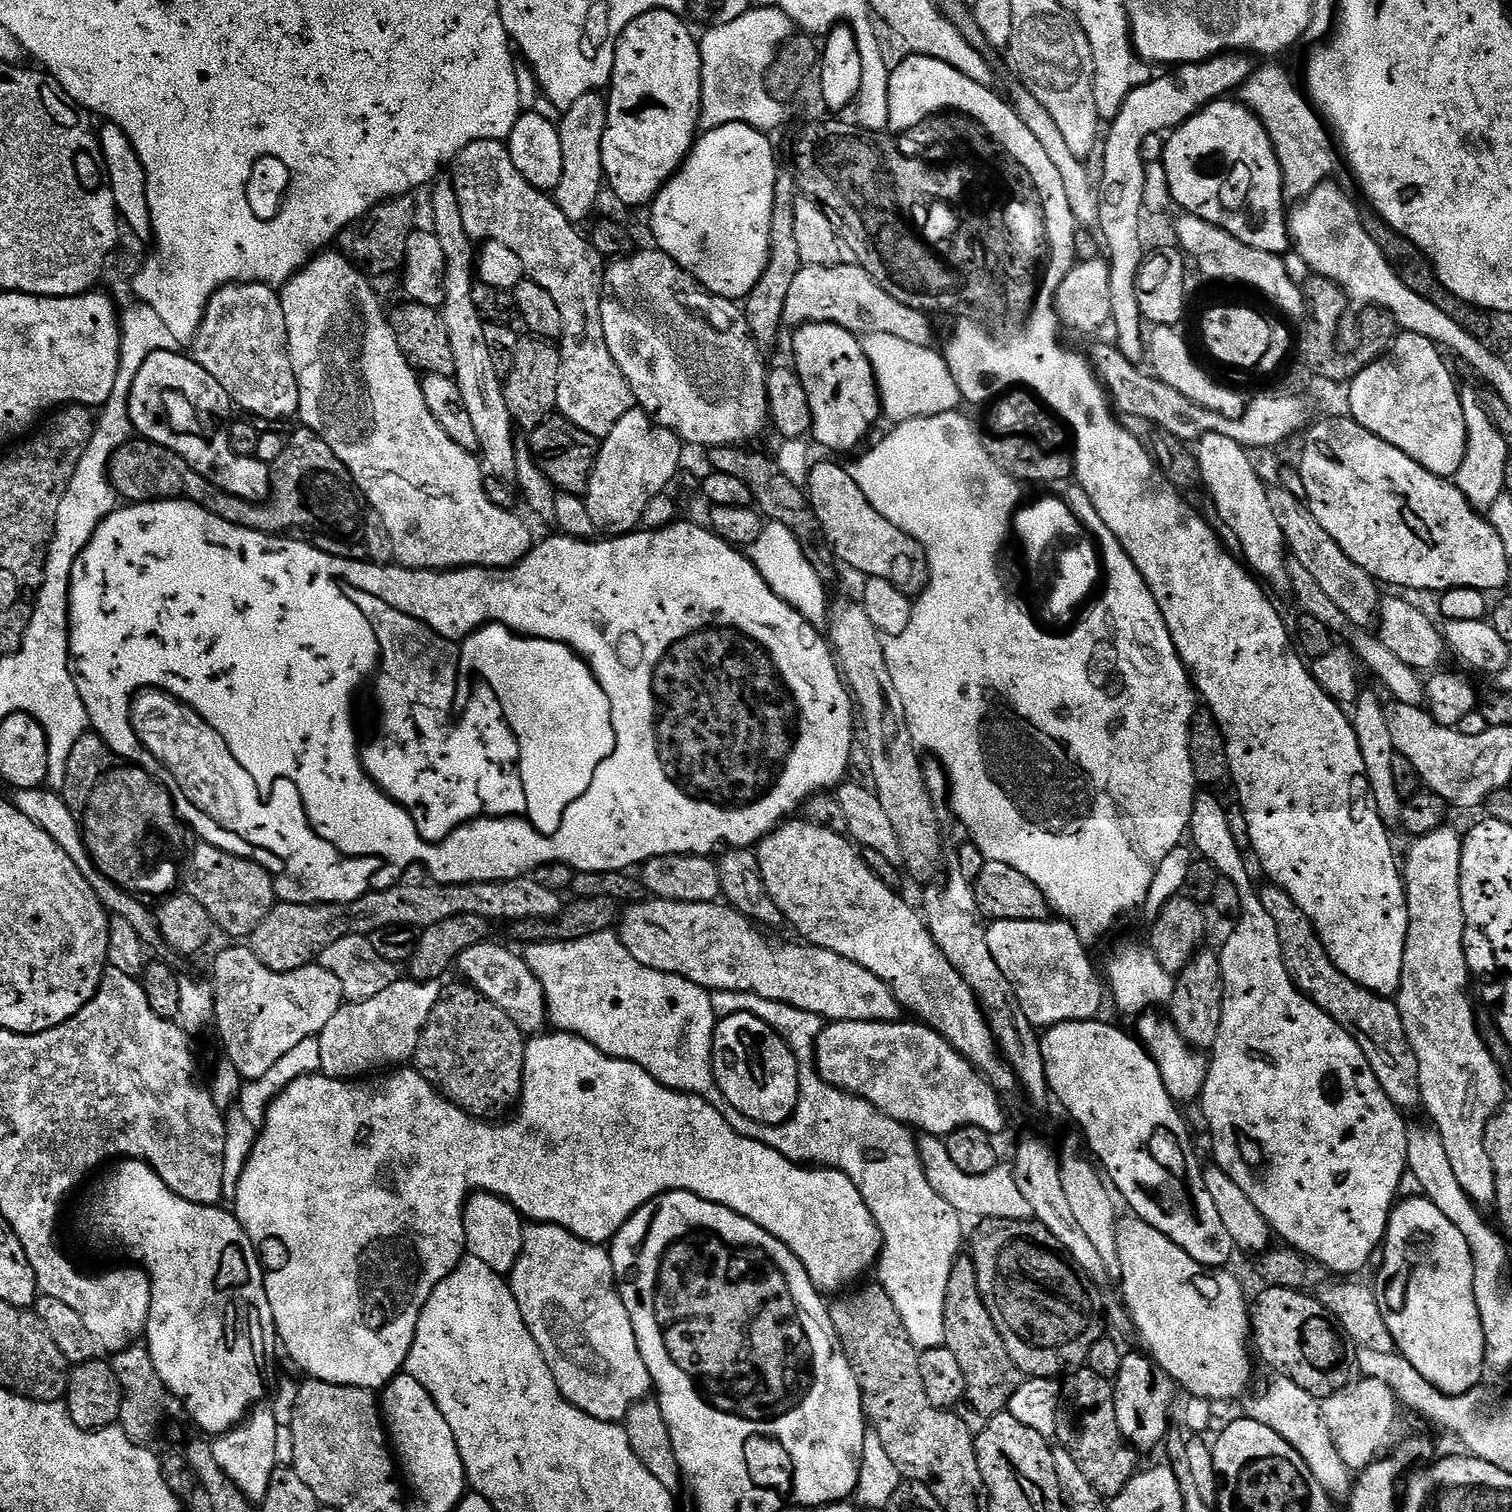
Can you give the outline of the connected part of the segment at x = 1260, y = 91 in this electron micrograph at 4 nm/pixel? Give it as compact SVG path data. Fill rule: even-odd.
M1275 63L1265 64L1268 65L1261 72L1260 69L1253 71L1244 87L1239 89L1238 96L1260 119L1274 146L1274 154L1282 170L1285 197L1289 201L1299 202L1331 177L1328 175L1336 168L1338 152L1319 113L1312 107L1307 95L1296 89L1291 74L1284 68L1275 68L1272 65Z

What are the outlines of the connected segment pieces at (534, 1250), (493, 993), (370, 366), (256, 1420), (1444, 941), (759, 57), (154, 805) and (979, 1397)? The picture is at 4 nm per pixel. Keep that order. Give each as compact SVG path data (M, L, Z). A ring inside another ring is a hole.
M532 1222L524 1229L524 1245L520 1251L520 1257L516 1259L516 1264L510 1273L510 1283L514 1298L518 1302L518 1310L522 1310L522 1318L526 1322L526 1326L530 1330L534 1342L538 1342L542 1354L554 1374L554 1382L562 1395L571 1404L578 1406L578 1410L590 1414L590 1418L598 1418L602 1422L610 1422L611 1424L624 1422L627 1418L627 1412L640 1400L645 1399L653 1391L653 1387L650 1370L646 1368L646 1362L638 1350L638 1342L634 1334L634 1326L630 1322L630 1314L626 1314L626 1306L620 1297L620 1289L616 1286L616 1275L614 1274L614 1266L612 1265L611 1251L607 1247L599 1244L586 1242L572 1232L567 1232L566 1229L557 1224L538 1224Z
M485 942L470 946L458 961L458 972L465 981L473 988L478 989L490 1002L494 1002L519 1027L525 1034L540 1034L545 1031L548 1017L548 1003L544 997L544 991L540 985L540 980L530 970L530 966L524 961L523 955L511 952L508 948L503 948L500 944Z
M324 250L315 258L308 261L287 284L279 289L280 301L282 302L282 314L286 314L286 334L288 335L288 353L290 354L290 366L294 366L294 378L298 378L298 394L300 395L300 410L298 420L303 427L310 429L314 434L318 434L326 442L326 446L330 446L330 450L334 450L334 454L338 454L338 458L342 462L342 466L346 466L346 470L352 475L352 483L362 493L363 499L368 499L367 507L371 510L382 514L382 519L386 524L387 533L390 534L390 541L393 543L393 554L395 563L406 568L431 568L433 570L447 570L449 568L511 568L520 561L533 547L534 539L532 540L532 532L519 520L519 515L516 512L507 512L498 506L494 506L494 502L490 502L490 498L486 498L486 490L484 489L485 473L482 471L482 464L479 459L469 449L458 446L448 437L448 432L442 430L442 426L438 426L438 422L434 418L434 414L430 414L430 406L426 406L426 398L422 398L422 386L420 385L421 377L418 375L417 369L413 368L412 364L404 356L404 351L398 346L398 338L394 334L389 317L386 315L386 308L380 305L380 300L376 297L376 292L372 289L373 281L343 251Z
M259 1404L231 1431L219 1435L212 1443L214 1458L218 1466L226 1471L227 1476L240 1490L246 1494L249 1501L255 1504L263 1503L266 1491L270 1486L270 1478L276 1472L276 1432L280 1420L267 1404Z
M1443 826L1426 833L1424 836L1417 836L1411 841L1412 849L1408 852L1408 857L1402 860L1402 875L1404 886L1408 894L1408 933L1406 934L1406 950L1402 958L1402 978L1400 979L1400 989L1396 991L1395 1001L1398 1010L1402 1014L1402 1026L1406 1026L1406 1038L1410 1038L1410 1046L1414 1046L1414 1054L1418 1058L1420 1067L1420 1103L1423 1111L1428 1111L1431 1123L1434 1125L1436 1132L1442 1138L1446 1146L1446 1154L1450 1157L1450 1166L1454 1169L1454 1174L1458 1177L1458 1186L1466 1190L1466 1194L1478 1206L1495 1205L1496 1202L1496 1185L1498 1183L1498 1169L1492 1165L1492 1152L1490 1151L1490 1133L1488 1123L1496 1119L1505 1103L1504 1097L1504 1076L1500 1073L1501 1065L1492 1054L1489 1041L1484 1041L1484 1036L1480 1033L1480 1028L1476 1025L1476 1012L1472 1009L1472 996L1468 993L1468 980L1470 973L1466 954L1464 953L1464 907L1462 906L1462 890L1460 889L1460 863L1462 862L1462 843L1461 833L1456 833L1450 826Z
M749 7L749 12L728 20L725 24L716 24L708 33L702 36L702 102L700 103L701 133L714 130L718 126L727 124L745 124L757 128L760 132L771 133L771 128L780 124L782 105L767 93L765 76L776 60L781 45L787 43L794 35L792 19L777 8Z
M116 766L109 770L101 778L94 794L90 794L90 802L82 817L84 845L88 847L96 869L125 892L143 894L145 897L171 893L175 889L172 887L178 884L182 857L185 855L185 829L176 805L172 803L172 795L145 768L120 767L124 768Z
M957 1259L952 1268L950 1282L946 1288L946 1306L944 1307L944 1325L946 1334L944 1344L958 1358L962 1374L966 1378L964 1396L980 1422L987 1422L1007 1409L1010 1398L1022 1383L1022 1373L1010 1358L990 1310L986 1310L984 1300L978 1290L978 1274L971 1259Z

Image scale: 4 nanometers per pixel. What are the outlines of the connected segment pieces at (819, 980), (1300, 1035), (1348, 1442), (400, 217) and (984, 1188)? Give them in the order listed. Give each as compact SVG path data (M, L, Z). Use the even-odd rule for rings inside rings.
M645 898L632 902L623 909L618 920L618 935L626 950L642 966L674 974L708 989L709 993L720 991L748 992L761 995L762 998L778 1000L790 1006L806 1010L823 1017L825 1021L833 1020L898 1020L902 1009L890 986L858 962L834 954L834 950L800 944L771 944L760 932L753 921L743 916L739 910L724 902L707 904L706 902L674 902Z
M1207 790L1197 791L1196 801L1192 804L1192 820L1188 823L1188 832L1192 844L1197 848L1199 855L1220 871L1221 877L1226 880L1236 881L1236 889L1240 895L1240 911L1235 921L1236 929L1228 936L1224 949L1219 949L1222 968L1222 978L1225 980L1224 1009L1222 1010L1221 1029L1218 1030L1217 1042L1210 1049L1210 1063L1208 1077L1204 1083L1202 1101L1204 1100L1204 1116L1208 1119L1208 1128L1212 1131L1212 1152L1216 1155L1215 1167L1222 1169L1238 1186L1242 1186L1242 1194L1258 1206L1258 1214L1266 1218L1271 1225L1273 1233L1280 1236L1285 1245L1317 1260L1329 1273L1341 1272L1341 1277L1348 1278L1351 1272L1360 1272L1372 1260L1372 1255L1377 1255L1378 1249L1383 1245L1388 1235L1388 1219L1398 1200L1399 1183L1408 1166L1408 1137L1410 1128L1404 1125L1401 1109L1382 1090L1370 1062L1366 1062L1366 1054L1362 1046L1353 1038L1345 1028L1330 1014L1326 1014L1312 1000L1309 1000L1296 986L1295 980L1288 972L1282 958L1282 946L1278 942L1278 926L1274 926L1274 918L1266 914L1266 906L1262 906L1257 889L1252 889L1248 880L1242 880L1248 864L1240 853L1240 844L1232 833L1232 824L1228 821L1228 812L1220 805L1221 797Z
M1356 1378L1345 1388L1338 1390L1338 1394L1326 1398L1322 1403L1324 1421L1326 1426L1330 1426L1330 1438L1334 1438L1338 1454L1342 1454L1342 1462L1346 1462L1349 1470L1363 1470L1371 1466L1373 1460L1381 1455L1380 1447L1387 1442L1388 1435L1396 1424L1398 1401L1390 1386Z
M411 195L393 196L392 199L368 211L364 219L355 220L349 228L340 233L339 247L365 273L376 277L382 275L383 272L392 272L395 268L397 271L403 265L406 258L406 242L410 242L410 234L418 228L416 204L412 199Z
M921 1135L918 1147L920 1161L930 1186L934 1186L936 1193L946 1202L950 1202L950 1206L954 1206L954 1210L960 1213L961 1217L976 1216L975 1218L1006 1218L1007 1220L1033 1219L1030 1202L1026 1202L1022 1190L1018 1190L1016 1173L1011 1167L998 1166L994 1170L990 1170L990 1174L971 1176L958 1170L958 1166L954 1166L948 1145L941 1137Z

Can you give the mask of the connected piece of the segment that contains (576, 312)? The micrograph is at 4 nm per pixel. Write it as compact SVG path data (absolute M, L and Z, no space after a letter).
M479 140L470 142L456 155L451 165L450 179L458 196L458 210L462 212L462 226L466 226L466 234L474 242L493 240L518 254L527 279L538 282L542 290L554 298L558 305L558 314L562 314L564 334L558 341L560 349L560 373L558 374L558 398L556 412L564 416L578 430L586 430L586 434L603 438L618 426L622 414L634 407L634 397L630 390L630 382L618 370L610 350L606 346L606 334L602 330L602 310L600 301L604 295L604 274L606 261L594 250L591 239L579 232L577 225L562 214L555 199L549 193L540 192L522 174L518 174L518 166L510 158L510 150L503 140Z

